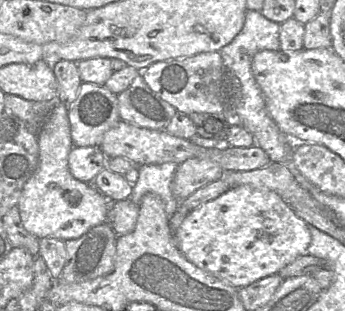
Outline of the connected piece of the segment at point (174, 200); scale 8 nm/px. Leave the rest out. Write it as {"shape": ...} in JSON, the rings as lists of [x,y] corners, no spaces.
{"shape":[[[174,162],[135,165],[138,166],[139,177],[132,187],[133,191],[129,199],[139,205],[146,193],[152,192],[159,195],[164,202],[169,223],[170,217],[181,202],[172,192],[172,181],[178,165]]]}

